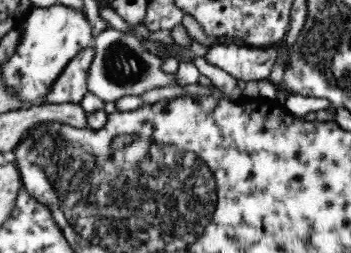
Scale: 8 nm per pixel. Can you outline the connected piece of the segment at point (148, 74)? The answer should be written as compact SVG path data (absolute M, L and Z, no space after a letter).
M110 28L102 31L94 39L95 56L90 64L87 76L88 91L103 101L116 102L124 95L140 96L144 91L155 87L173 86L175 74L161 70L165 59L161 59L147 50L135 35L125 34Z

